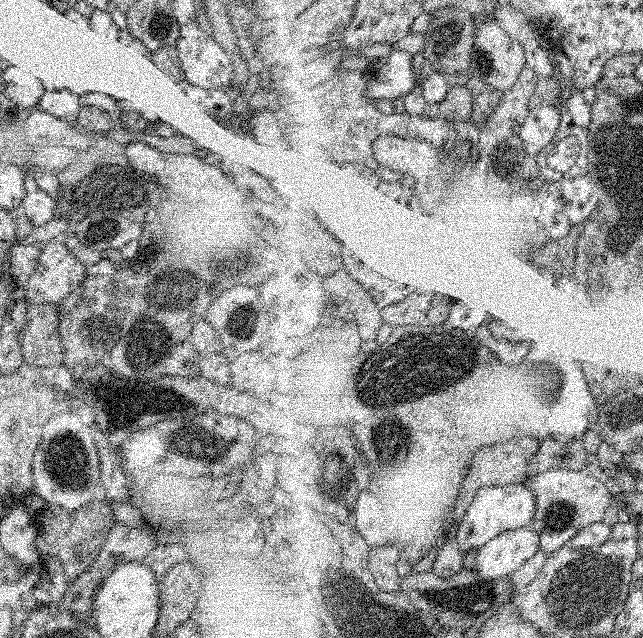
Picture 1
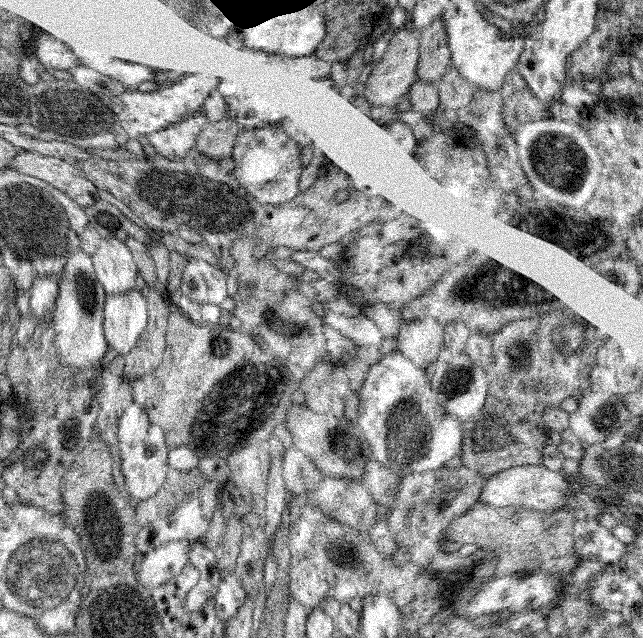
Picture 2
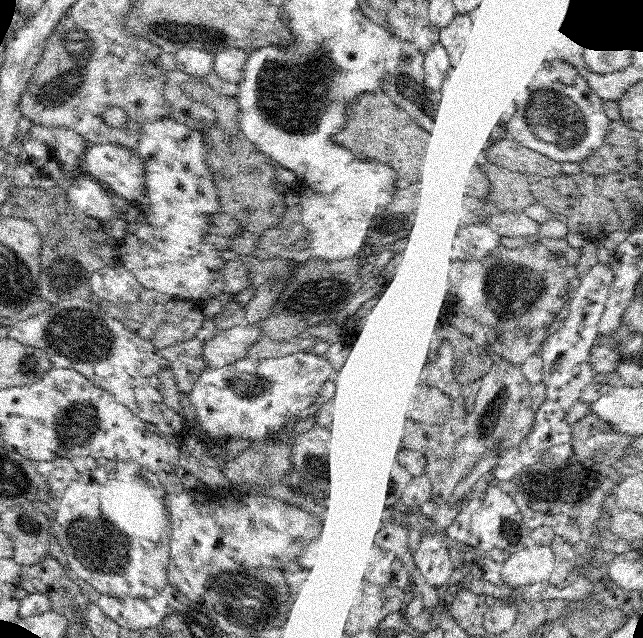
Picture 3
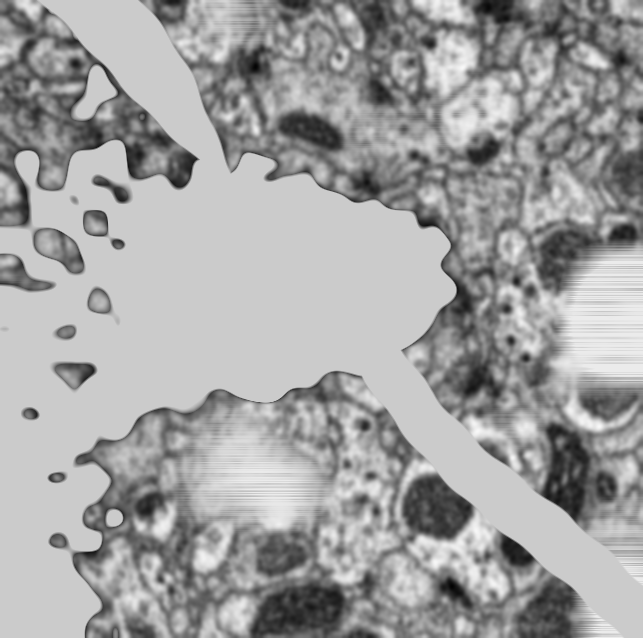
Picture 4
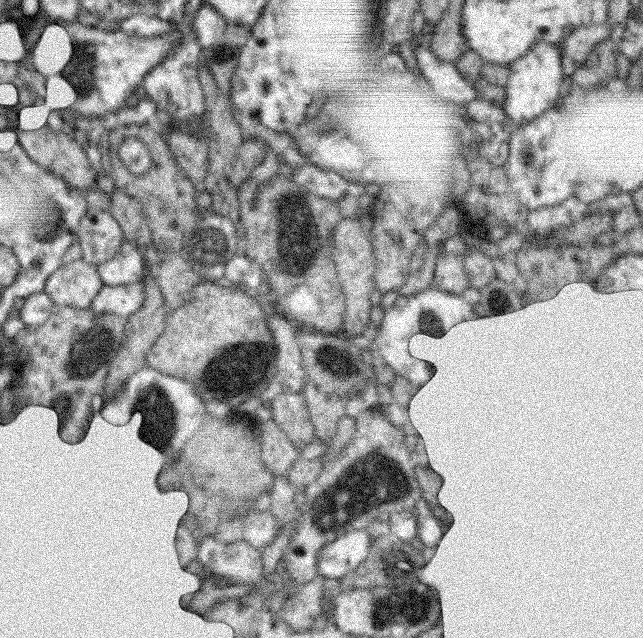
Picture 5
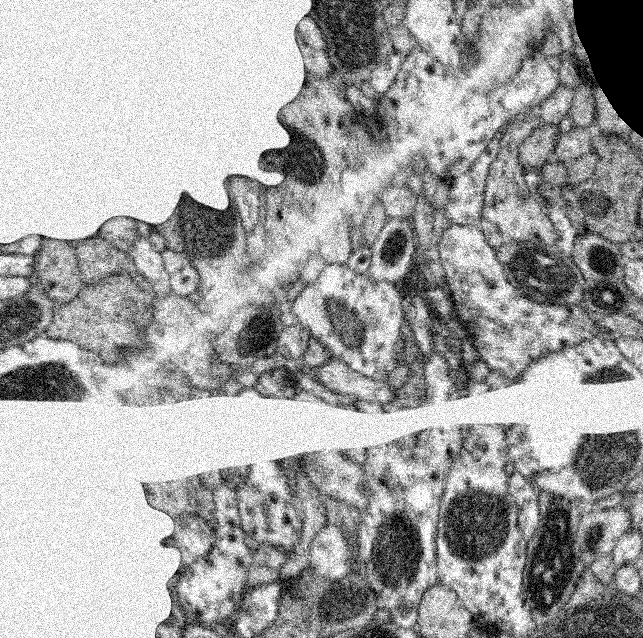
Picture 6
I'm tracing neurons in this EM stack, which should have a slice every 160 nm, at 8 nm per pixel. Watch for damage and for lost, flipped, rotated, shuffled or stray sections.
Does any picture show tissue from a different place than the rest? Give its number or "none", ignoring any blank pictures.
none

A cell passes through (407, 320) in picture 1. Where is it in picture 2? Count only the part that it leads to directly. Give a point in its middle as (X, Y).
(298, 473)

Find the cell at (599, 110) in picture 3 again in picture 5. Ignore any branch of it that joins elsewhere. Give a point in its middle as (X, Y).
(101, 235)

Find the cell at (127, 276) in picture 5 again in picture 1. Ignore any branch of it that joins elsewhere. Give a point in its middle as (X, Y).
(503, 554)

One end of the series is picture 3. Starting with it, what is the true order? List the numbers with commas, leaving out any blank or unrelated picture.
3, 6, 4, 5, 2, 1

